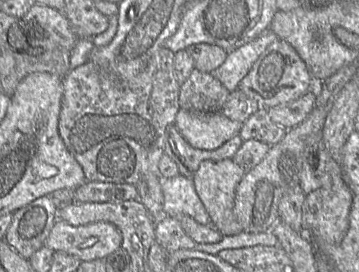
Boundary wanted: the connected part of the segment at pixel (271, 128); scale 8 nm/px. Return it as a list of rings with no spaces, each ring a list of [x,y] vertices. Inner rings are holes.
[[[261,107],[260,110],[243,123],[239,135],[243,142],[258,140],[271,146],[280,142],[285,137],[287,131],[287,128],[271,120],[268,109]]]

